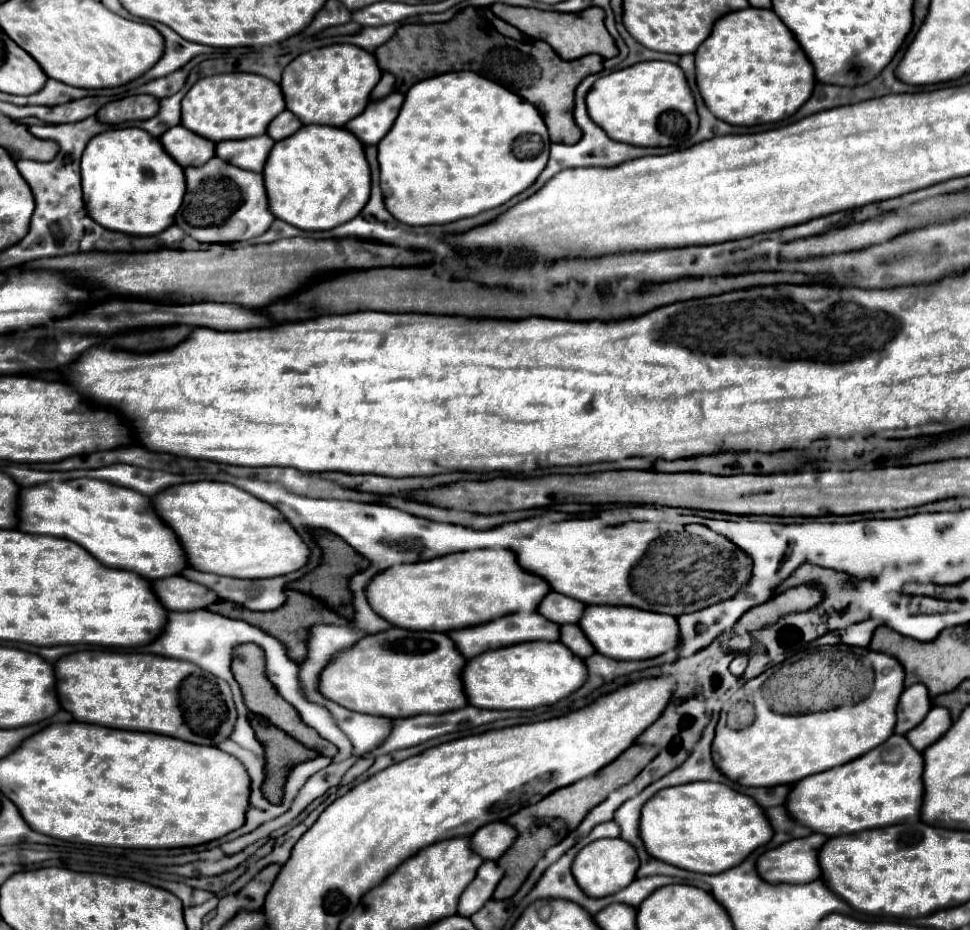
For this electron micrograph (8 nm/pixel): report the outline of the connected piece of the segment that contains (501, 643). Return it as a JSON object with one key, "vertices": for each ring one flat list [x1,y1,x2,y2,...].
{"vertices":[[513,613,509,617,499,617,497,621,489,621,489,625,479,625,473,629,459,629,457,633,449,635,461,655,465,659,473,659,485,651,491,649,501,649,509,647,515,643,525,643,525,641,559,641,559,625,541,617,539,613]]}

